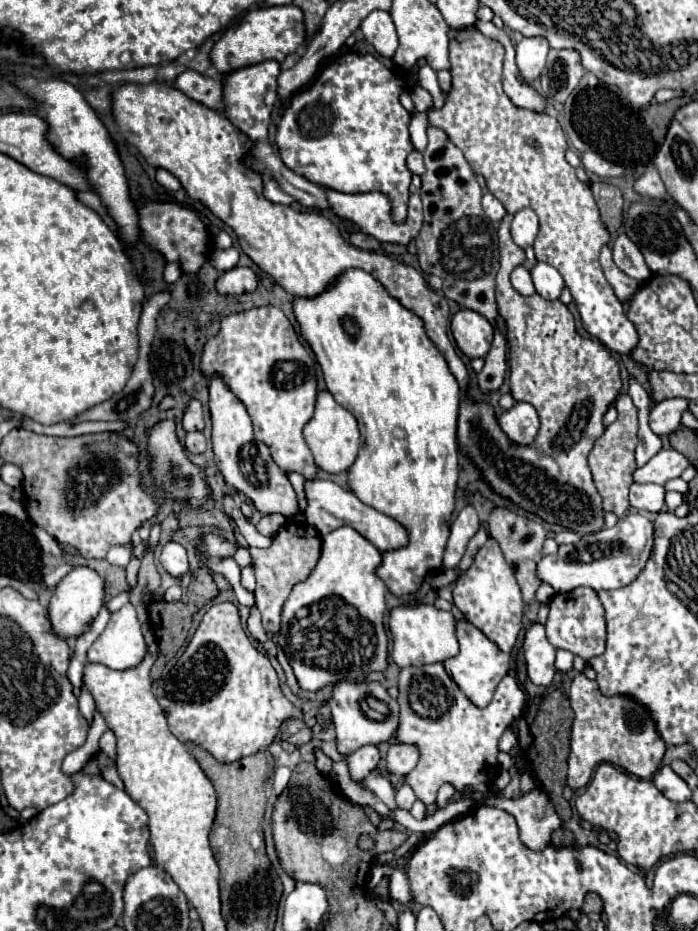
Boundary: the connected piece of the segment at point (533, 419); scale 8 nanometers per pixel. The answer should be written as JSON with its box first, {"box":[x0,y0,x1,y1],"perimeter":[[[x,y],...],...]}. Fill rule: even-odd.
{"box":[500,403,540,445],"perimeter":[[[514,403],[500,415],[500,427],[516,445],[528,445],[540,429],[536,409],[530,403]]]}

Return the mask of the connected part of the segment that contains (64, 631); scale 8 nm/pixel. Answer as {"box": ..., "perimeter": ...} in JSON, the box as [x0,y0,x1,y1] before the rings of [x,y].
{"box":[48,567,104,639],"perimeter":[[[74,567],[56,587],[50,603],[48,617],[52,623],[52,633],[60,639],[84,635],[90,623],[96,619],[100,607],[104,605],[104,579],[90,567]]]}

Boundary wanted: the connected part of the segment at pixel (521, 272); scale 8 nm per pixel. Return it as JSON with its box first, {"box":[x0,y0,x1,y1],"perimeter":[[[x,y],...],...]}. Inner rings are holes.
{"box":[510,267,536,295],"perimeter":[[[516,267],[510,275],[510,283],[512,287],[520,293],[520,295],[534,295],[536,289],[532,289],[532,279],[528,277],[528,269],[526,267]]]}

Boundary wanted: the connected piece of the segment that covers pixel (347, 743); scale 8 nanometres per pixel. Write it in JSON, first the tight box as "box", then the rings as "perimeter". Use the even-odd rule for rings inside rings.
{"box":[330,681,398,755],"perimeter":[[[340,681],[334,685],[334,695],[330,699],[332,723],[336,729],[338,751],[348,755],[364,745],[380,745],[390,741],[394,731],[398,729],[398,703],[392,699],[380,683],[360,683],[350,685],[348,681]],[[386,703],[388,709],[380,709],[378,705]]]}

